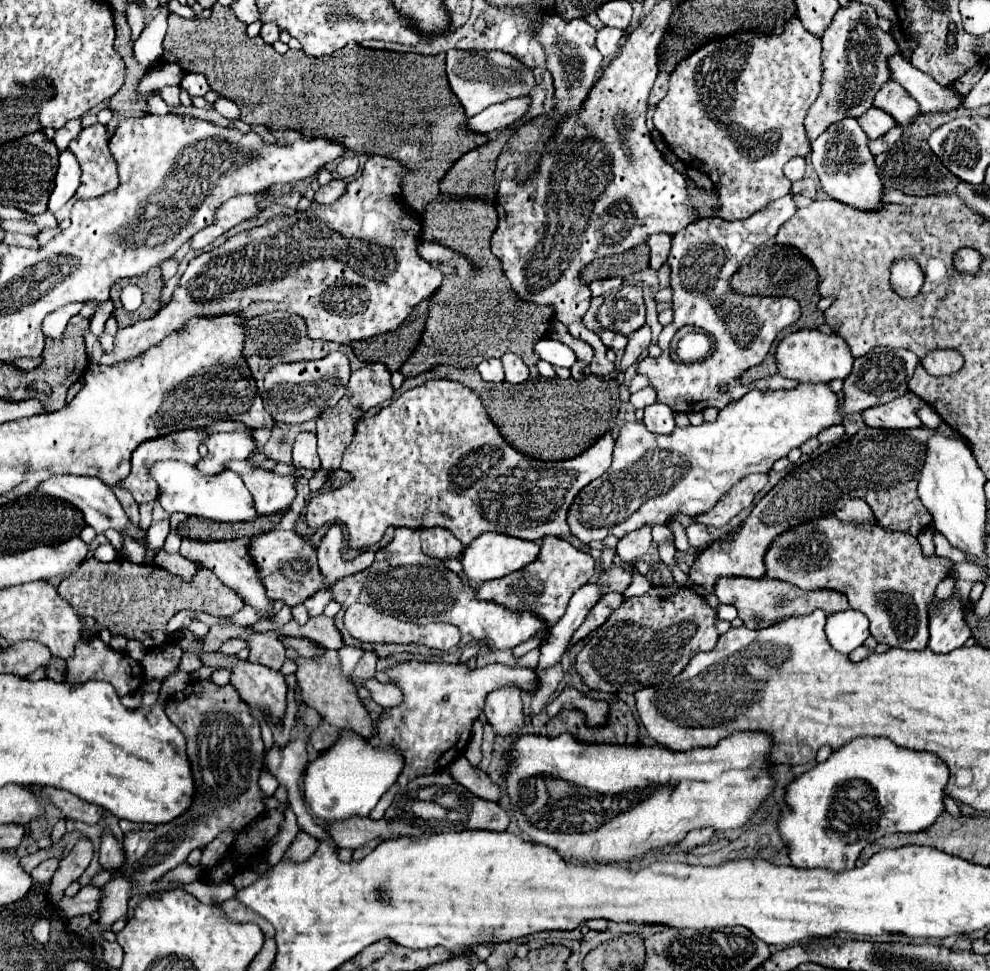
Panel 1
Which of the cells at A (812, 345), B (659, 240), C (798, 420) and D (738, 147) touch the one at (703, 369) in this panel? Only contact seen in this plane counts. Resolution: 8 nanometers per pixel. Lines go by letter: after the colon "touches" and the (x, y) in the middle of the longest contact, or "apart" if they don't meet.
A: touches (788, 377)
B: touches (669, 250)
C: touches (758, 389)
D: touches (752, 213)

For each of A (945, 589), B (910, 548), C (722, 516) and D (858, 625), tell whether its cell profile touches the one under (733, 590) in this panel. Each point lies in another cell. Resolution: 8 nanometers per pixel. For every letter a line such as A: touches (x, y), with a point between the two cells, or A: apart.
A: apart
B: touches (811, 590)
C: apart
D: touches (837, 612)

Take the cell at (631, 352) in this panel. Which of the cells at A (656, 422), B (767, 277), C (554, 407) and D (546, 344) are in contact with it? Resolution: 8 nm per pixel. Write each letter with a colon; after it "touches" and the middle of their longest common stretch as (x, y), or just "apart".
A: apart
B: apart
C: touches (606, 380)
D: apart

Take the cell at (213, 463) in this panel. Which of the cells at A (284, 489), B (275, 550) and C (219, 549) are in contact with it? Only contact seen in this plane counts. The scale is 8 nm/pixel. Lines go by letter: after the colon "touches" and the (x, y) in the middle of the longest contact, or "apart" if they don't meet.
A: touches (234, 459)
B: apart
C: apart

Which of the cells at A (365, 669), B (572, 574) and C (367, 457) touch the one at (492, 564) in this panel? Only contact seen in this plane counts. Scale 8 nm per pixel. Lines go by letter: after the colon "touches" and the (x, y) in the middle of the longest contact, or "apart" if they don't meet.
A: apart
B: touches (518, 569)
C: touches (505, 535)

